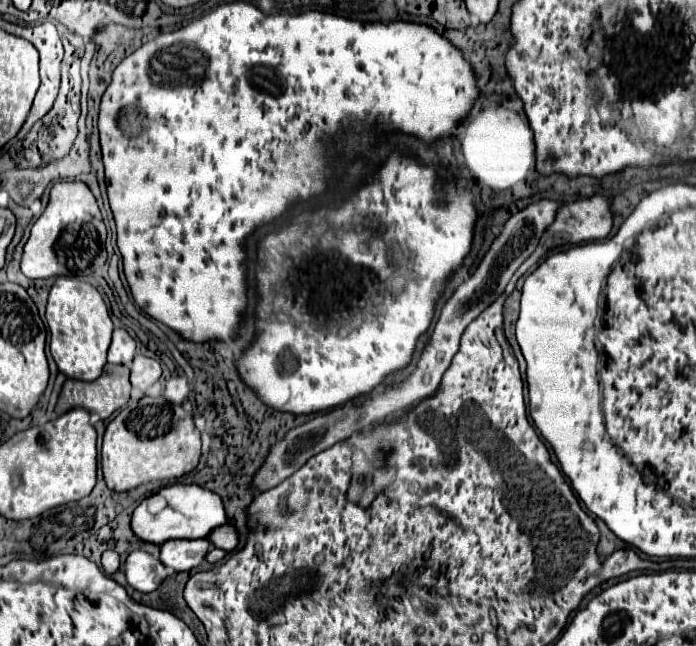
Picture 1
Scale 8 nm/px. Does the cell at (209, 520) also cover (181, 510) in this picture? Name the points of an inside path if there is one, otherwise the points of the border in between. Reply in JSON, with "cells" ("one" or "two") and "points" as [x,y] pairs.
{"cells":"one","points":[[195,513]]}

